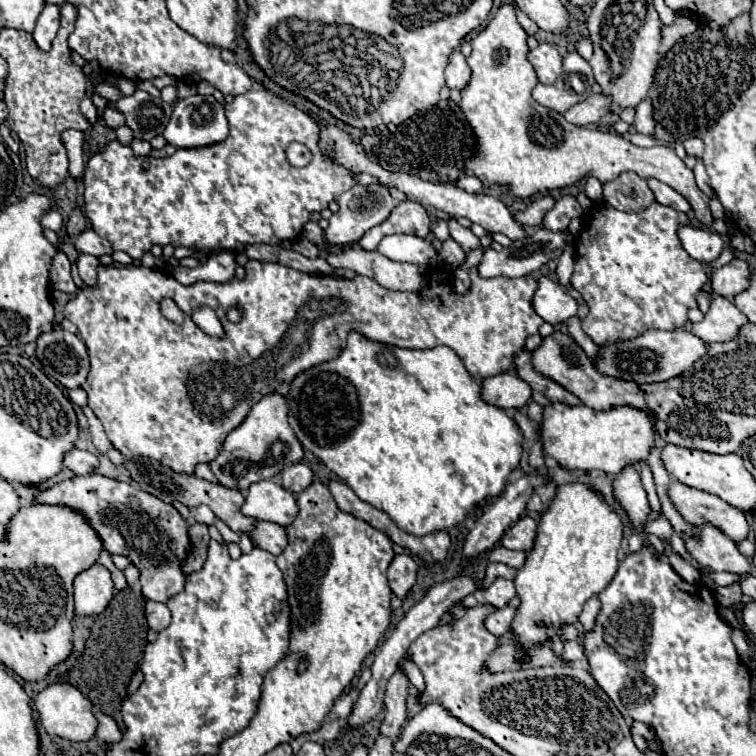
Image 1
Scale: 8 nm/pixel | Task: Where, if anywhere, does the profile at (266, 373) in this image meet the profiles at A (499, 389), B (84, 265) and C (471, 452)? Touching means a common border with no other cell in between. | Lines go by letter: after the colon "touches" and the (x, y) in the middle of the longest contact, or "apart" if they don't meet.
A: touches (494, 375)
B: touches (95, 279)
C: touches (390, 346)

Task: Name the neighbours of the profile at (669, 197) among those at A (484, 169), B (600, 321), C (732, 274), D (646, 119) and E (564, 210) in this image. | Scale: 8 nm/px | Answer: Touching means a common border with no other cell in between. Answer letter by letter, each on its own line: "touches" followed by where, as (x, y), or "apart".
A: touches (674, 189)
B: touches (671, 207)
C: apart
D: apart
E: apart

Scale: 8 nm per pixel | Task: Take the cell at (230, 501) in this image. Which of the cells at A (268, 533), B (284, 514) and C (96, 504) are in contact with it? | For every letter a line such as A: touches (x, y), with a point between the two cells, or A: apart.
A: touches (252, 528)
B: touches (241, 510)
C: touches (151, 494)

